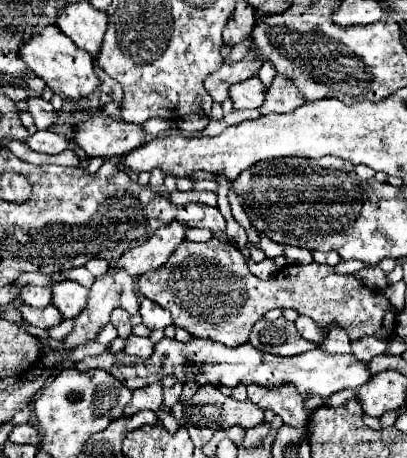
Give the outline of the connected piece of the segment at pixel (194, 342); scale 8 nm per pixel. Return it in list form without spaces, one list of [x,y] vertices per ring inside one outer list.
[[[163,338],[155,346],[153,354],[145,360],[137,360],[131,364],[131,356],[127,356],[123,352],[119,352],[119,354],[103,352],[99,356],[85,358],[83,362],[75,364],[75,368],[79,368],[81,372],[101,368],[101,370],[113,374],[129,390],[137,390],[141,386],[161,382],[165,376],[175,376],[183,382],[197,380],[199,386],[223,384],[223,386],[231,388],[237,384],[257,384],[263,388],[279,388],[279,386],[291,384],[297,388],[297,392],[305,400],[311,396],[329,398],[337,390],[357,388],[371,378],[371,374],[367,372],[367,364],[359,362],[353,354],[325,354],[317,348],[313,352],[305,352],[301,356],[283,358],[283,356],[261,352],[261,350],[253,348],[249,342],[231,348],[231,346],[223,346],[221,342],[213,342],[213,340],[205,340],[205,338],[191,338],[185,344],[175,338]]]

